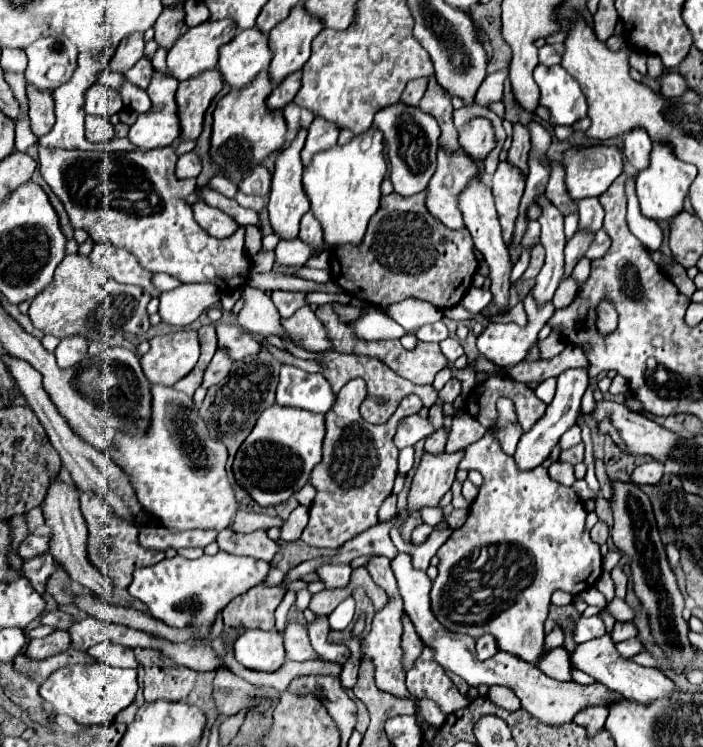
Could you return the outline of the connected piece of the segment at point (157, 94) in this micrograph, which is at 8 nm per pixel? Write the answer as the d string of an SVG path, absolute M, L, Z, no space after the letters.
M154 72L147 93L154 98L150 112L140 114L136 124L128 132L128 140L144 150L172 146L180 136L180 120L178 106L174 100L178 88L176 78L168 78L164 74Z

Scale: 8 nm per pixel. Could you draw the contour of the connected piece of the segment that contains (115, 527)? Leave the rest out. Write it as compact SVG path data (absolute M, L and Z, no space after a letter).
M82 492L80 494L80 510L84 514L86 526L88 526L88 542L86 542L86 554L90 564L94 564L110 582L130 582L132 572L140 566L152 566L160 560L164 560L164 552L150 550L138 544L138 526L116 518L106 502L96 492Z

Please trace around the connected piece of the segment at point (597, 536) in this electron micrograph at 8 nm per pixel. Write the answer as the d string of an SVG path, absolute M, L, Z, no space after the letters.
M598 522L592 530L590 530L590 536L596 544L604 544L606 538L608 538L608 526L604 522Z

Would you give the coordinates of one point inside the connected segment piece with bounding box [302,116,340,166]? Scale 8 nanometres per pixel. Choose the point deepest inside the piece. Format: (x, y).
(321, 134)

